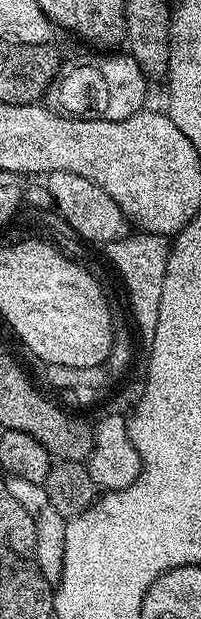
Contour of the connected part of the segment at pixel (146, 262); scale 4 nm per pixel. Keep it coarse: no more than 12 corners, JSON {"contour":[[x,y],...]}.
{"contour":[[136,232],[106,246],[144,344],[157,332],[170,242]]}

